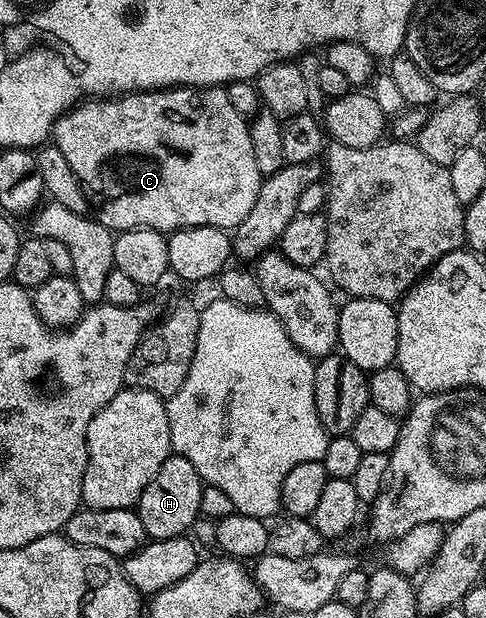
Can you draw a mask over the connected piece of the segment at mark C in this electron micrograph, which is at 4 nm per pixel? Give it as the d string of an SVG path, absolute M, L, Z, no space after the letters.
M217 85L214 87L166 87L158 91L133 91L131 93L120 93L115 97L92 97L87 101L81 102L79 105L73 106L71 109L64 112L57 120L55 127L52 128L51 138L54 140L54 145L58 149L62 149L66 161L70 161L70 169L74 169L74 173L80 178L80 183L84 187L84 194L87 195L89 204L100 206L98 218L103 227L109 227L112 232L125 231L131 227L149 227L155 231L171 233L180 227L223 227L225 229L235 229L237 225L244 220L246 213L250 213L250 205L254 205L254 197L258 197L258 189L262 182L262 176L258 169L257 163L254 162L254 145L250 145L250 133L248 132L249 120L245 116L240 115L237 110L230 105L230 100L227 96L225 88Z

